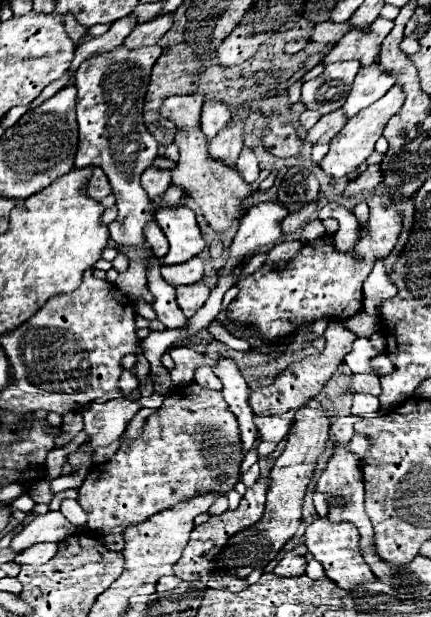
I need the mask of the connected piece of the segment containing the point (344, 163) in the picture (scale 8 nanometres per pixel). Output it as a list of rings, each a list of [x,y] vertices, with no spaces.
[[[392,86],[386,96],[382,96],[382,100],[376,100],[370,108],[364,108],[358,116],[352,116],[348,120],[348,124],[342,128],[342,132],[338,132],[338,136],[334,136],[334,140],[330,142],[330,152],[320,160],[320,168],[330,174],[332,178],[342,178],[346,176],[350,170],[354,170],[356,166],[360,166],[372,152],[374,152],[374,144],[376,140],[382,136],[384,126],[388,124],[388,120],[402,108],[406,96],[402,92],[400,86]]]

